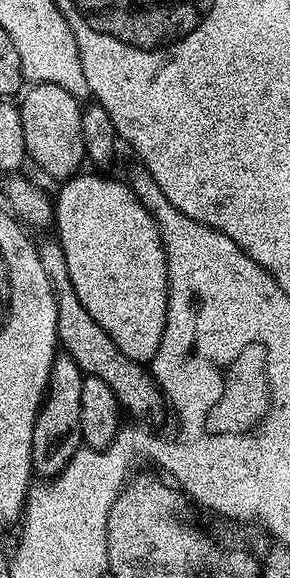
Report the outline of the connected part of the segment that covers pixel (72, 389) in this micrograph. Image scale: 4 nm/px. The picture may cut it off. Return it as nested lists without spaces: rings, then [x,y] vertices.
[[[66,354],[56,355],[51,373],[47,379],[47,391],[39,414],[33,426],[33,446],[31,447],[31,471],[39,478],[54,478],[69,466],[73,454],[84,447],[81,434],[81,382],[83,371]]]

